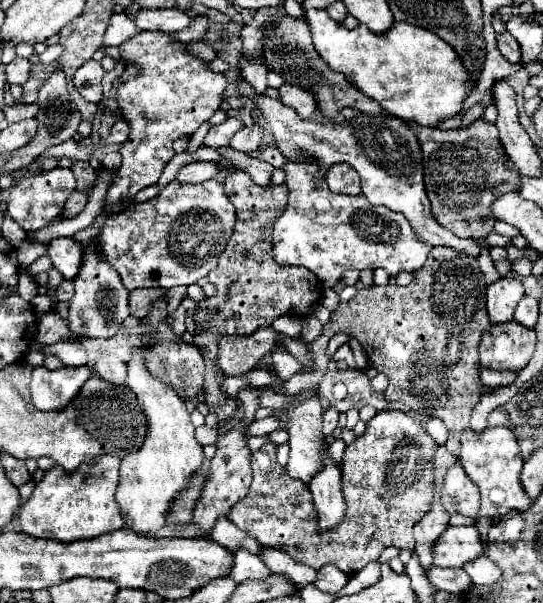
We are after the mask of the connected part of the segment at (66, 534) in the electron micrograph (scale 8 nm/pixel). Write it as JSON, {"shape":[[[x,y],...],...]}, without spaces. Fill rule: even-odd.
{"shape":[[[103,456],[95,466],[81,466],[77,472],[67,474],[55,466],[35,486],[33,496],[19,510],[21,530],[33,538],[57,538],[73,542],[79,538],[95,538],[123,528],[119,508],[115,508],[115,490],[119,484],[119,458]]]}

